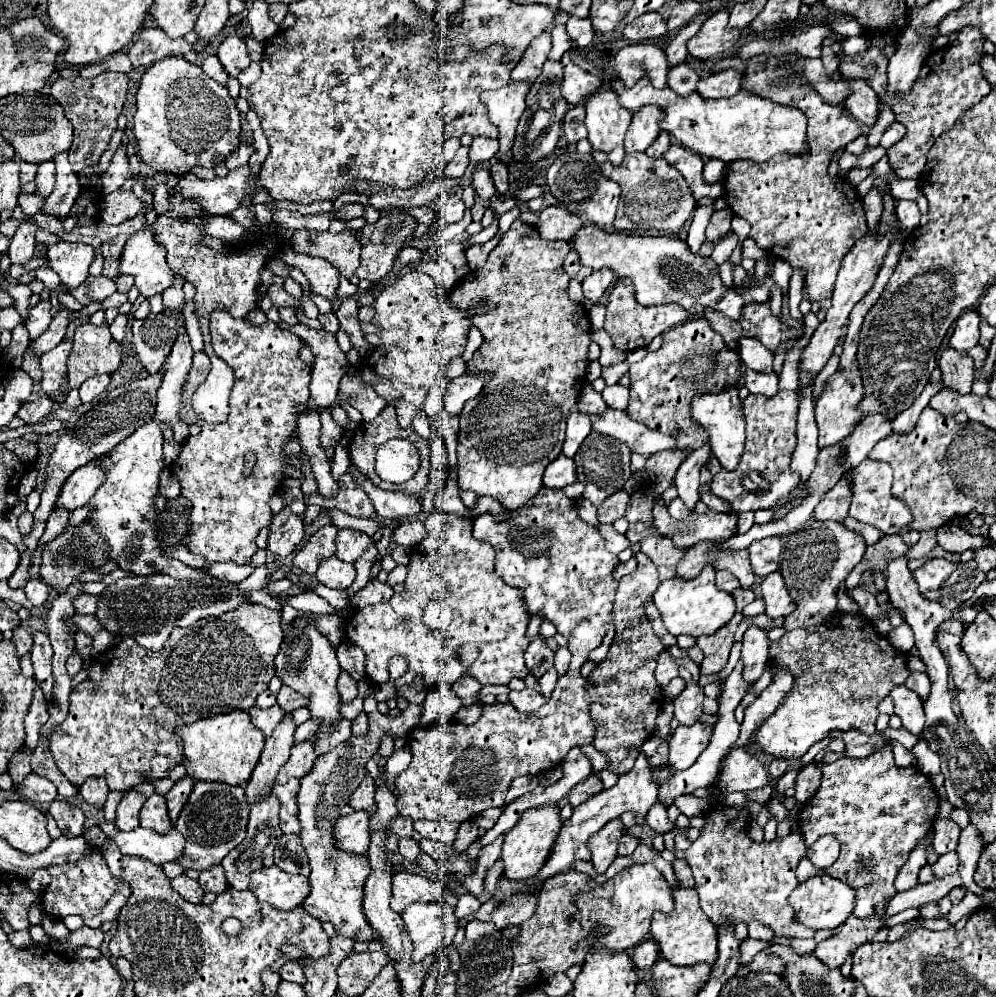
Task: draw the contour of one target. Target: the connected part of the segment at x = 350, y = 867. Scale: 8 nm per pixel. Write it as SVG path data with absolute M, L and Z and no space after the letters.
M368 696L364 700L364 712L368 714L368 734L366 736L350 736L346 742L338 744L332 752L322 754L314 762L314 770L308 772L300 780L300 792L298 792L298 808L300 808L300 842L308 854L310 860L310 886L312 892L304 900L304 910L314 916L320 922L330 922L336 932L358 940L358 942L370 942L376 940L374 930L370 924L366 924L366 916L362 916L362 896L364 896L364 884L366 876L370 874L368 856L342 852L334 846L332 836L332 822L338 818L338 812L342 806L348 804L354 788L362 782L366 774L366 762L378 752L382 738L388 734L392 738L404 738L410 734L412 728L418 726L422 706L410 704L398 718L384 716L376 708L374 696Z

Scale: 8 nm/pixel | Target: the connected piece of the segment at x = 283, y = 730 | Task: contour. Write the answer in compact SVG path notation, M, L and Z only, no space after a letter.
M286 712L286 720L282 720L282 724L278 724L278 728L272 732L272 736L266 738L262 756L252 772L252 778L246 784L246 798L250 804L262 800L270 792L268 786L274 782L280 766L286 764L290 756L296 728L298 726L292 720L292 712Z

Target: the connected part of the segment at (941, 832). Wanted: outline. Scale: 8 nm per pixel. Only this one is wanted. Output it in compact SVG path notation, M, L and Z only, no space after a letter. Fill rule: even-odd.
M936 820L934 822L934 850L946 854L956 850L960 836L960 826L954 820Z

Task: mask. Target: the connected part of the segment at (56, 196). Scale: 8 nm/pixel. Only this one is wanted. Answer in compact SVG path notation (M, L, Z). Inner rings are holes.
M68 152L58 154L54 158L54 162L56 162L56 188L46 198L42 214L58 218L58 216L70 214L70 208L72 208L72 204L80 192L80 184L78 184L78 176L70 168Z

